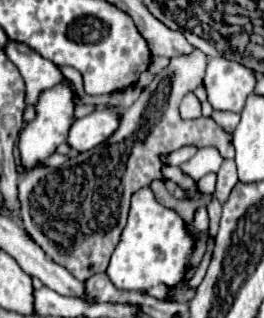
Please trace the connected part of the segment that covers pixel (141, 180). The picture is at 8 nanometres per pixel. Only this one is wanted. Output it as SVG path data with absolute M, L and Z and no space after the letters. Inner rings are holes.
M194 50L190 56L178 56L170 60L170 66L164 72L156 74L150 86L142 90L142 96L122 114L120 128L100 146L80 152L60 168L36 168L28 176L20 180L20 202L22 202L22 222L32 240L62 268L66 268L78 280L88 280L98 272L106 272L110 256L120 242L120 234L128 220L130 198L140 188L152 184L152 180L164 180L162 176L162 156L170 154L182 146L214 146L222 158L234 158L232 136L224 132L220 126L210 126L210 122L186 122L178 114L178 100L184 94L192 92L198 84L202 84L204 68L208 64L208 56L200 50Z

